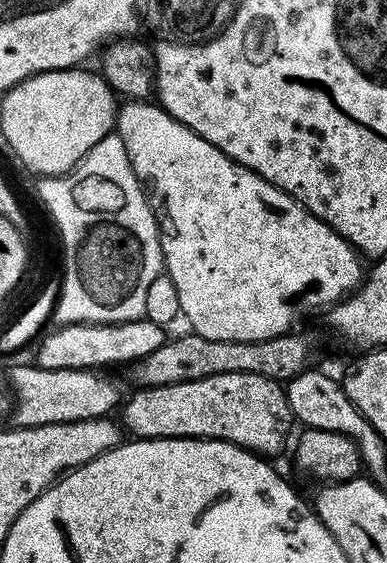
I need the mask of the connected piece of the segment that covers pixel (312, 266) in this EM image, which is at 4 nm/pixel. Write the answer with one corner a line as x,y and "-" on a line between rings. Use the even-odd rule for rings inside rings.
125,100
116,111
115,136
122,139
122,147
126,147
126,155
130,159
130,167
134,175
149,190
152,189
164,200
164,217
162,213
162,236
160,249
164,252
163,268
168,277
174,279
174,287
178,287
178,303
183,320
188,320
191,332
202,335
206,339
226,339
227,341
261,341
271,337
281,337
289,332
299,317
312,313
315,309
323,310
331,307
341,299
348,296
362,280
360,273
361,254
352,248
350,242
342,239
322,219
314,216
309,209
299,205
293,197
286,195
278,187
274,187
266,179
262,179
254,171
242,167
234,159
230,159
214,143
206,143
202,135
190,131
178,119
171,117
165,109
151,100
133,101

